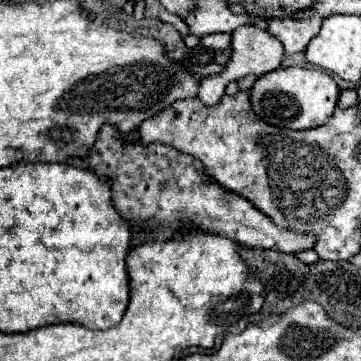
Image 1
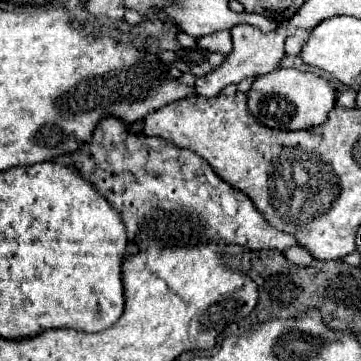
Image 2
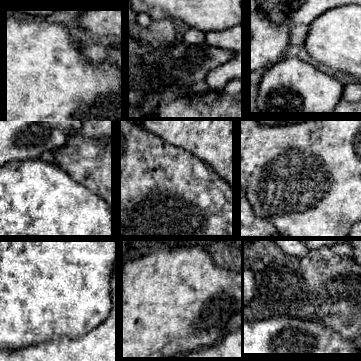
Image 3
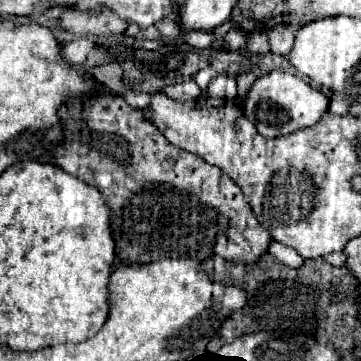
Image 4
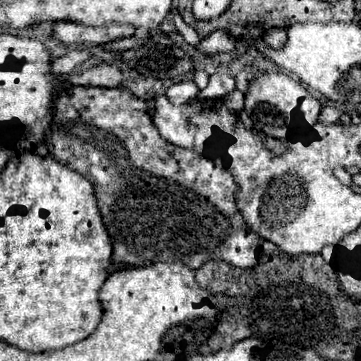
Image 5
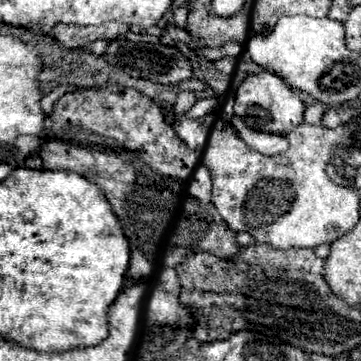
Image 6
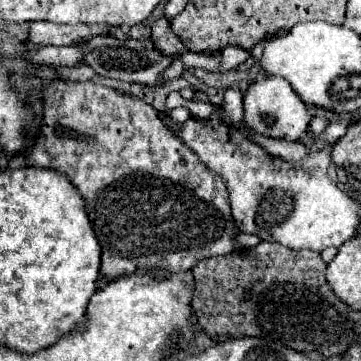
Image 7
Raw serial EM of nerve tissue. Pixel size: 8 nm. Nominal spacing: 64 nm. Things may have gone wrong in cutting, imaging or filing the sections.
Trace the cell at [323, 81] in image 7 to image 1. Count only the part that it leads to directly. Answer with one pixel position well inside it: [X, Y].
[346, 46]

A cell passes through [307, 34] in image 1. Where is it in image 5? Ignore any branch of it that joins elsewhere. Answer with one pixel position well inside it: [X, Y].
[277, 37]

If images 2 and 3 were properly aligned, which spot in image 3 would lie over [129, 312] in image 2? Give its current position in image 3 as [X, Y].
[128, 309]

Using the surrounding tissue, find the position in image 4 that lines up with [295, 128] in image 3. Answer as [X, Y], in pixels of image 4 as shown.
[294, 135]

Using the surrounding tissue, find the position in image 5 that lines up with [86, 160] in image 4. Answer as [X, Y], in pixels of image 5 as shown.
[85, 154]

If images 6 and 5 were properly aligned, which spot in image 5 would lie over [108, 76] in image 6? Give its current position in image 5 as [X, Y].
[104, 75]

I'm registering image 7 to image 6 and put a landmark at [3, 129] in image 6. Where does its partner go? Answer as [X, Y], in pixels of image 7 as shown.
[2, 125]

